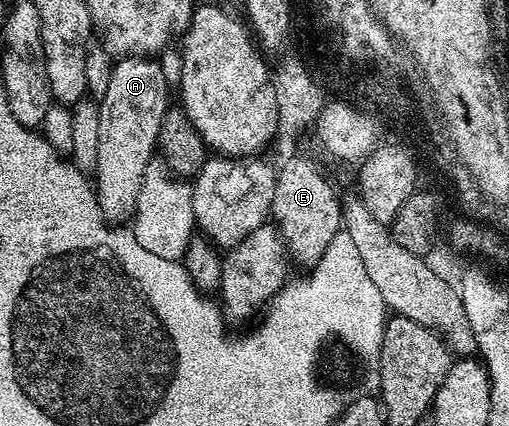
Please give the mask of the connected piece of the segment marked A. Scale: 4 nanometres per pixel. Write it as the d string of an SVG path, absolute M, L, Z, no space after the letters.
M124 57L113 62L107 91L100 98L98 105L96 118L98 142L94 145L94 161L98 164L98 181L96 177L98 208L102 210L103 217L111 222L121 222L118 221L121 217L129 218L136 207L140 195L140 183L144 183L146 168L151 165L155 156L158 132L168 108L166 92L168 86L157 60L150 57Z

